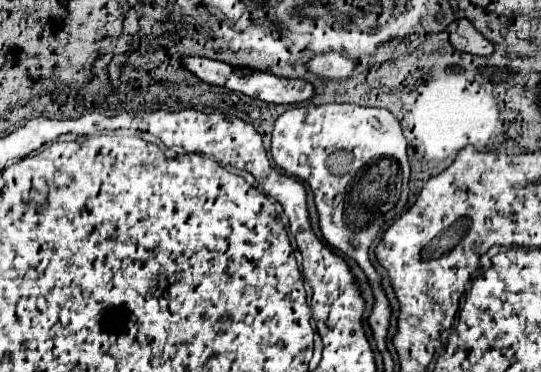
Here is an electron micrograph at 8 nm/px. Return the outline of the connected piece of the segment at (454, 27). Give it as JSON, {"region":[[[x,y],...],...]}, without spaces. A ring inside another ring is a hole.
{"region":[[[456,19],[448,25],[450,43],[456,51],[472,53],[472,55],[490,55],[494,45],[480,33],[468,19]]]}

